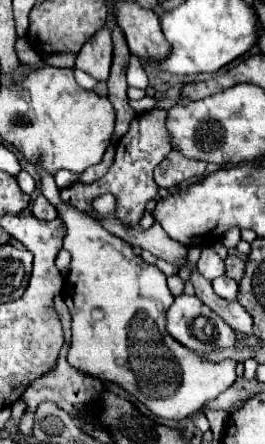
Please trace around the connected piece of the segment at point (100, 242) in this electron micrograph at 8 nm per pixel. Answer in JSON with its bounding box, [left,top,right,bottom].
[33,162,239,420]

